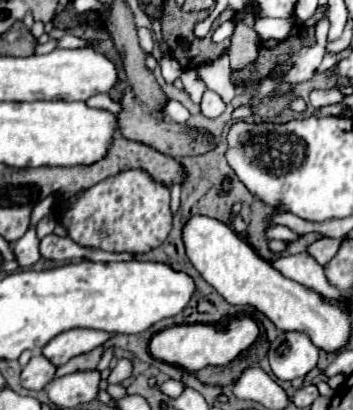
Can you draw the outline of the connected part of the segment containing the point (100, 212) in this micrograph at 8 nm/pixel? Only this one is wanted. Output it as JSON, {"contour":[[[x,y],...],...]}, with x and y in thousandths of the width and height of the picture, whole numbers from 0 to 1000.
{"contour":[[[346,417],[346,427],[295,437],[210,480],[187,524],[170,529],[170,544],[193,554],[193,578],[232,602],[323,617],[374,612],[397,622],[448,602],[487,559],[482,461],[459,446],[436,446],[414,417]]]}

